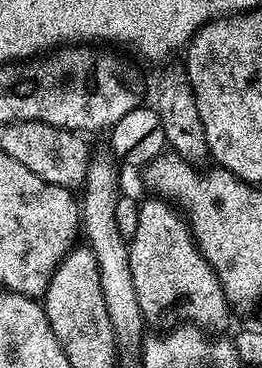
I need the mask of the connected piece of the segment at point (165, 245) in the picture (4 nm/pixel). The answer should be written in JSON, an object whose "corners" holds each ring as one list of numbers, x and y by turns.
{"corners":[[147,197,147,200,139,203,137,233,133,233,128,251,133,289,136,290,137,301,148,324,157,322,159,315,164,315,171,325,194,325,207,333,222,332,219,330,226,325,227,311,229,312,227,298,221,289,219,278,213,273,213,269,191,238,190,227,172,204,158,197]]}

